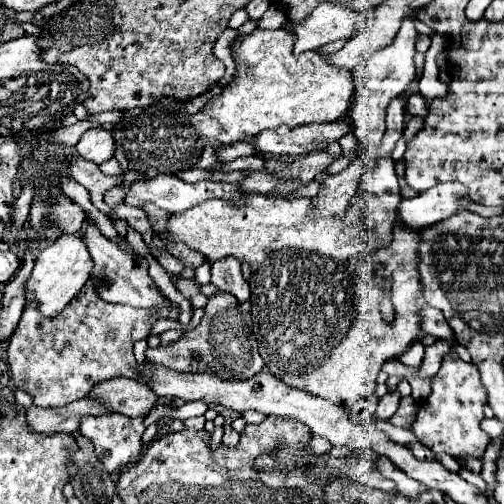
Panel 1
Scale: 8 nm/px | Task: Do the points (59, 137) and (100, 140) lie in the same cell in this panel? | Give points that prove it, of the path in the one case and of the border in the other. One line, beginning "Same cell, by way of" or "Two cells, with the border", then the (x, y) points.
Two cells, with the border (73, 149), (79, 142), (79, 139), (85, 134), (85, 131), (89, 129), (101, 128), (112, 132)

